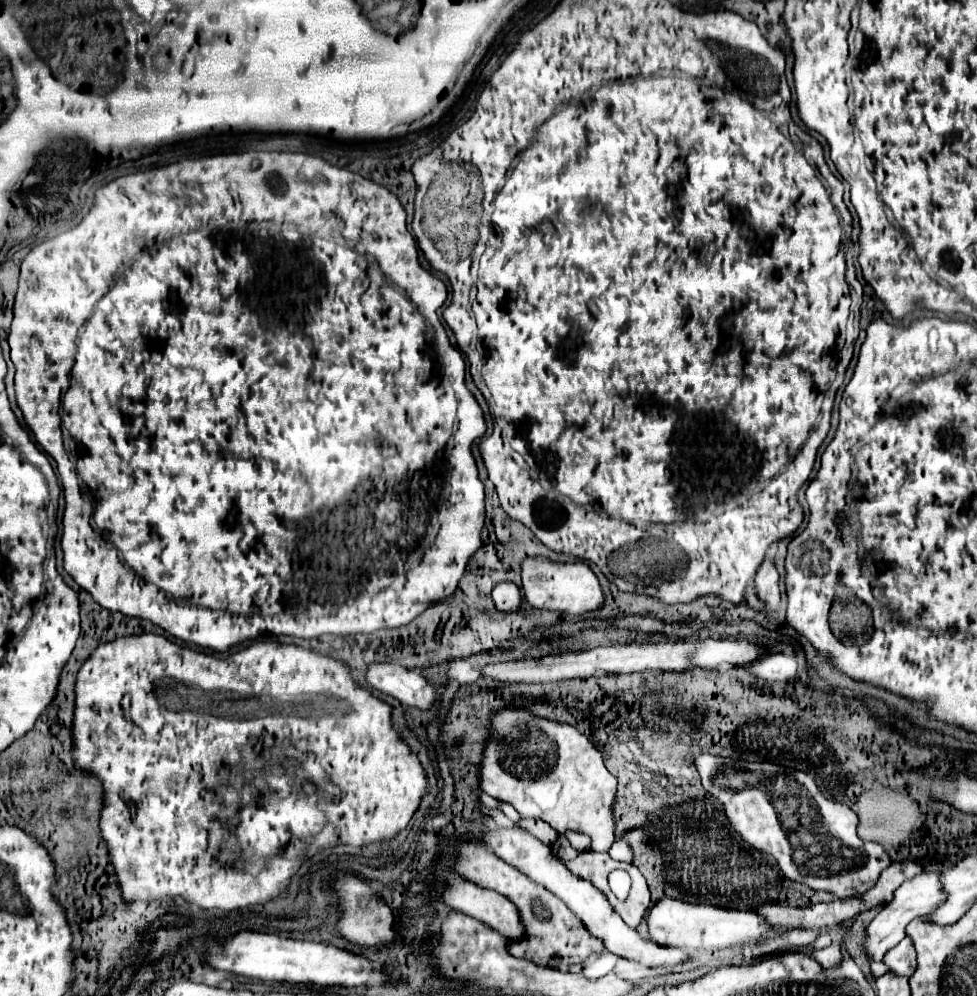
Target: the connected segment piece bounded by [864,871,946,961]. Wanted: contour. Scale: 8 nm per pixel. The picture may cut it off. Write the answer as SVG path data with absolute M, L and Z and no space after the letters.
M924 871L918 877L908 879L906 883L902 883L900 889L894 893L894 899L890 903L886 903L886 907L868 925L866 943L864 943L866 955L880 961L886 955L886 951L890 951L894 945L898 945L904 939L904 929L906 929L906 925L914 917L922 917L922 915L928 915L928 913L936 911L942 905L942 901L946 901L946 891L942 887L940 873L928 873L928 871Z

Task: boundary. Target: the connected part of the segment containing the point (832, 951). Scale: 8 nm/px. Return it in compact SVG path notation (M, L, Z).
M834 941L830 947L826 947L826 949L812 949L812 955L816 957L816 961L820 963L820 965L824 965L824 967L834 967L834 965L838 965L838 961L842 959L840 957L840 943L838 941Z

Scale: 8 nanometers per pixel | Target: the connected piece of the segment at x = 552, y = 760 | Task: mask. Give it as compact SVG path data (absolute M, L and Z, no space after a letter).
M504 707L490 717L490 735L486 737L480 763L480 789L500 801L510 803L520 817L546 821L560 837L566 831L584 833L592 839L594 851L608 851L614 843L616 817L612 813L616 799L616 777L604 767L600 751L572 725L532 715L526 707Z

